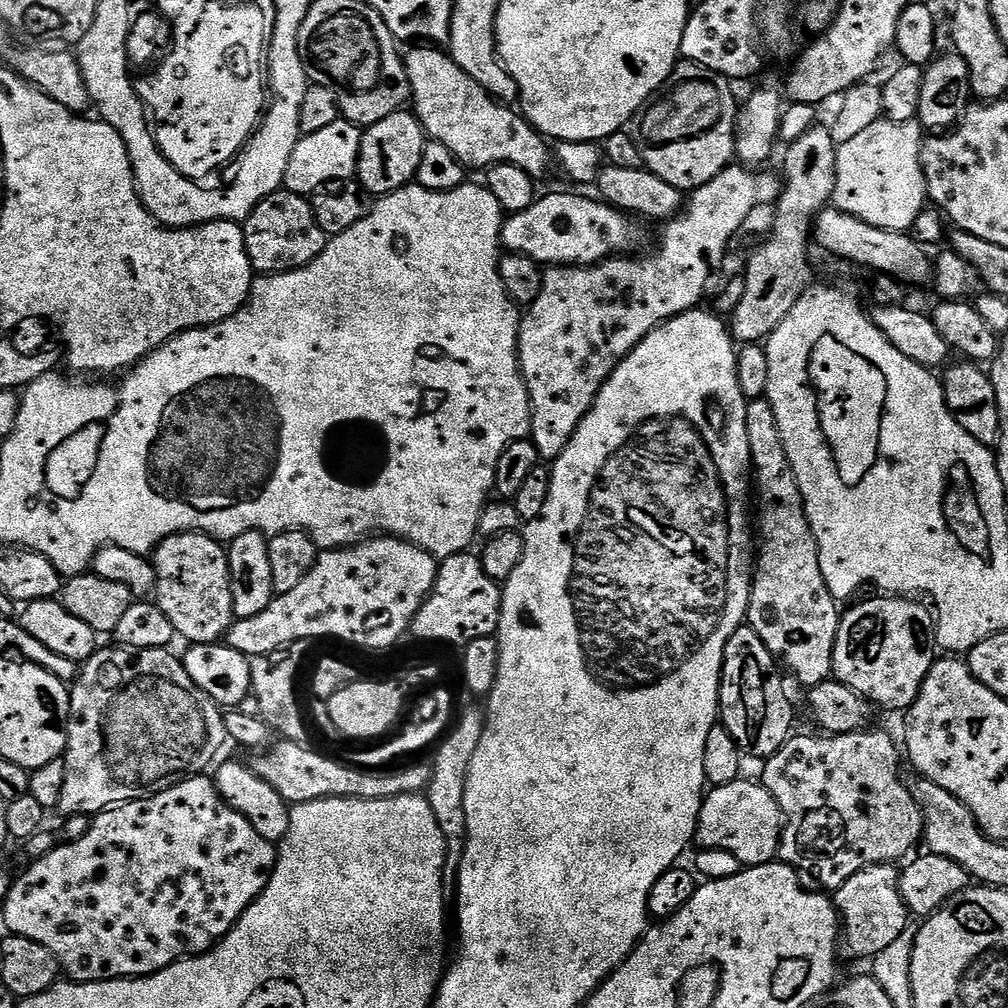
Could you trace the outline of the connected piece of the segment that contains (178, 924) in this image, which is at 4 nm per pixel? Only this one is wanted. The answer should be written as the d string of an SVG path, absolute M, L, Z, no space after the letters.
M197 774L173 782L166 790L148 796L145 800L132 800L128 804L117 804L115 808L106 808L103 812L95 813L91 817L88 833L77 840L61 843L50 854L46 854L46 858L31 861L27 865L29 868L20 877L17 875L13 879L10 894L2 902L4 924L11 935L30 938L30 942L46 946L46 950L50 950L50 954L54 954L54 958L60 963L63 975L77 984L153 976L155 972L169 968L178 960L198 956L201 952L215 948L240 920L240 915L262 894L276 865L277 855L277 845L262 838L262 834L258 834L258 830L250 826L246 817L238 814L238 810L231 808L220 797L215 779L208 774Z

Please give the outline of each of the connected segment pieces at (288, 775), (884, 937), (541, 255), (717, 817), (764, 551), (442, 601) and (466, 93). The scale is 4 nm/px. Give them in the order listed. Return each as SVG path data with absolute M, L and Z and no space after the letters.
M276 742L267 750L261 751L256 761L251 761L252 771L258 774L278 794L289 806L314 802L315 800L389 800L392 796L410 796L420 794L428 787L428 780L432 777L431 767L427 763L412 764L409 768L400 768L393 776L383 776L380 770L365 770L363 767L351 768L348 764L339 764L336 760L331 760L328 756L323 756L320 752L311 752L311 747L303 744L290 744L287 742Z
M895 863L871 864L835 889L834 903L840 914L842 944L848 947L850 955L867 961L882 953L906 930L910 913L900 893L900 874L901 869Z
M572 192L541 195L526 210L513 212L505 219L504 228L500 232L500 243L509 253L529 256L541 266L591 266L602 260L624 258L629 254L639 253L639 248L644 244L645 225L629 213L596 200L591 200L588 196L575 196Z
M741 778L729 784L717 784L705 795L704 805L696 823L695 843L701 849L721 848L734 858L738 858L741 866L753 864L771 864L777 859L780 851L780 838L782 835L782 813L776 799L765 790L763 783L747 778Z
M767 398L749 400L746 410L746 438L750 438L751 475L754 477L754 508L760 511L758 528L758 555L754 560L752 593L748 603L747 623L762 638L777 661L786 669L787 675L809 688L821 684L832 676L832 647L838 634L842 615L838 601L832 597L822 578L820 551L804 509L804 499L798 490L794 470L786 458L782 446L782 434L778 430L778 418L774 418L774 406Z
M471 551L460 552L457 556L443 561L437 567L432 593L424 599L424 605L420 607L416 615L416 628L421 630L422 634L430 634L434 638L440 638L444 646L450 646L450 644L463 646L470 640L491 637L500 626L501 599L501 585L497 581L491 580L486 574L479 555L473 554Z
M436 46L413 48L416 49L404 56L406 74L412 91L410 104L425 133L431 139L442 142L442 146L446 146L446 150L450 150L450 154L454 154L454 158L458 158L468 170L487 170L494 164L513 164L526 170L526 174L533 178L541 178L540 176L547 174L548 163L551 165L554 160L549 141L541 136L515 107L499 104L491 94L482 90L482 86L478 86L478 82L474 82L474 78L470 78L470 74L466 74L466 70L462 70L452 61L447 51Z

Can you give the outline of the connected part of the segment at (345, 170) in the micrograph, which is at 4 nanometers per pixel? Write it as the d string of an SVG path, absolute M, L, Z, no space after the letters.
M342 118L318 130L318 134L301 136L294 146L294 154L290 154L290 163L286 165L283 187L299 196L311 197L325 186L351 181L356 176L361 135L361 129L357 125Z

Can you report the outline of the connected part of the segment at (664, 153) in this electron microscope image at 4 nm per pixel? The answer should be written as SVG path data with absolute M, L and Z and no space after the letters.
M677 63L670 78L655 92L634 120L634 135L638 150L642 150L644 167L658 174L662 182L681 190L695 190L706 186L710 178L733 163L736 156L736 113L738 99L727 76L720 76L701 64Z

